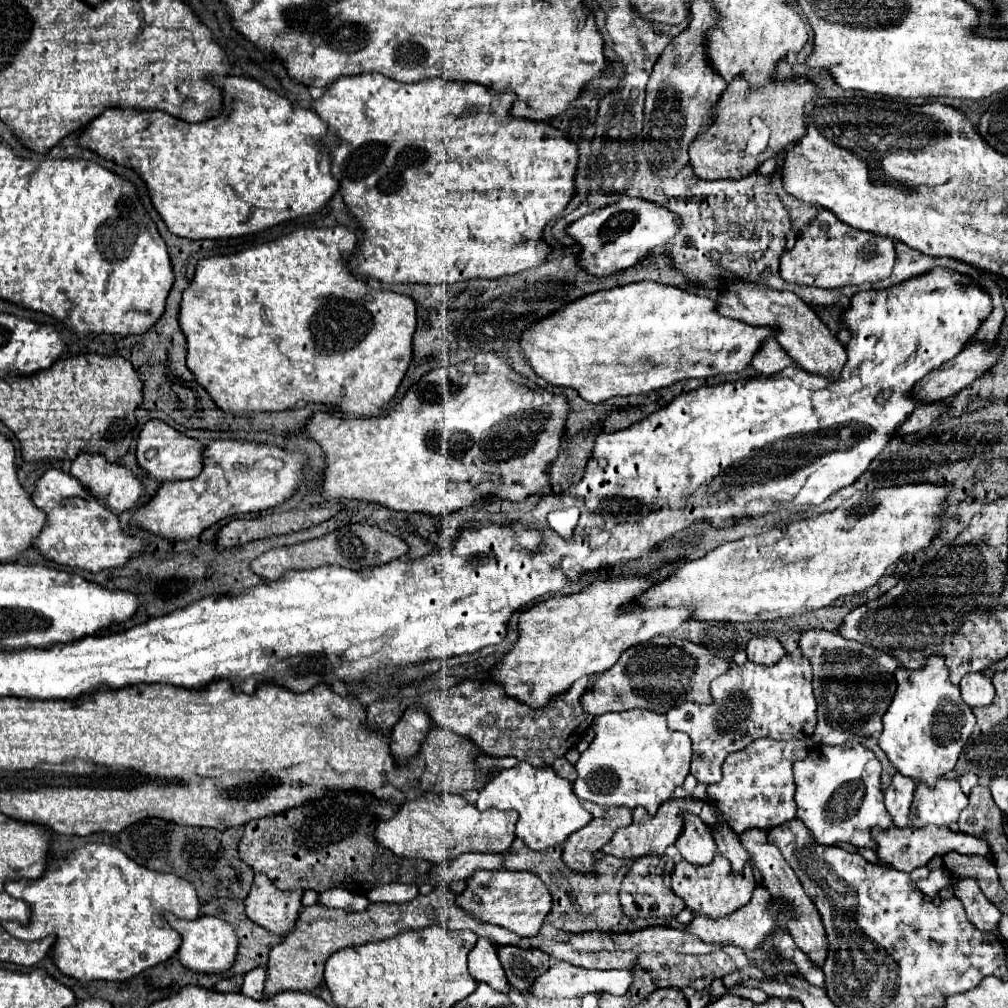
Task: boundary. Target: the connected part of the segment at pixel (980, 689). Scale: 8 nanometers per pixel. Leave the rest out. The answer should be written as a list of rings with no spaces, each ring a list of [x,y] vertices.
[[[970,672],[960,680],[962,698],[970,708],[988,706],[994,700],[994,684],[982,672]]]

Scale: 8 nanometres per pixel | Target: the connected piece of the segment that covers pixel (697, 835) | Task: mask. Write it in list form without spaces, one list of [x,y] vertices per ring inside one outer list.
[[[682,812],[684,828],[678,836],[676,846],[682,852],[682,858],[690,864],[710,864],[716,856],[716,844],[710,834],[710,828],[692,812]]]

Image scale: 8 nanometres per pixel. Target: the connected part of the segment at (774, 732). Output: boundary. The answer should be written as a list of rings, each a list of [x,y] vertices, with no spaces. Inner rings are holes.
[[[784,654],[778,664],[762,666],[746,662],[732,666],[712,682],[714,704],[684,702],[668,710],[668,726],[686,732],[692,738],[690,774],[702,784],[714,784],[722,778],[722,762],[728,754],[742,750],[754,738],[772,736],[778,740],[810,736],[816,728],[816,698],[812,682],[804,676],[810,660],[802,654]]]

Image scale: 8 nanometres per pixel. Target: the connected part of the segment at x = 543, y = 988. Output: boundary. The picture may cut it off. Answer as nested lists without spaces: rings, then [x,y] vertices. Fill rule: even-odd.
[[[568,962],[554,964],[526,992],[538,998],[582,998],[588,992],[624,994],[632,984],[628,970],[588,970]]]

